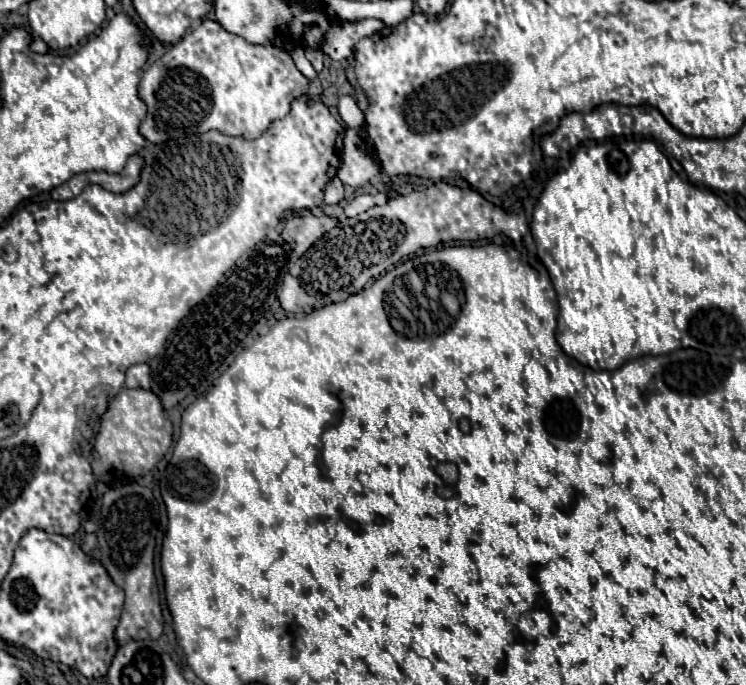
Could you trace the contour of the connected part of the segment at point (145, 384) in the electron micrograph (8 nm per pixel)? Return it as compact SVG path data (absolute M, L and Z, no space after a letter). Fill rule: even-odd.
M135 364L127 370L125 378L127 388L149 388L151 386L151 370L147 364Z

